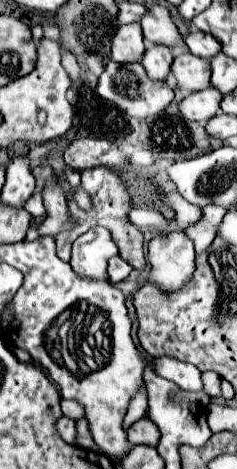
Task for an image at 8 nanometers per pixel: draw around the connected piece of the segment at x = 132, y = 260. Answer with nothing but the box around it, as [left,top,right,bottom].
[56,167,146,271]

